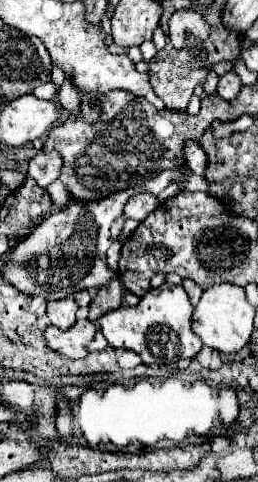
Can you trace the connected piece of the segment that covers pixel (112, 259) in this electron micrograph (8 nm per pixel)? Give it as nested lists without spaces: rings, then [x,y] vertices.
[[[114,241],[114,243],[107,251],[107,262],[109,268],[112,271],[117,271],[118,269],[118,261],[121,255],[121,248],[122,246],[117,241]]]

